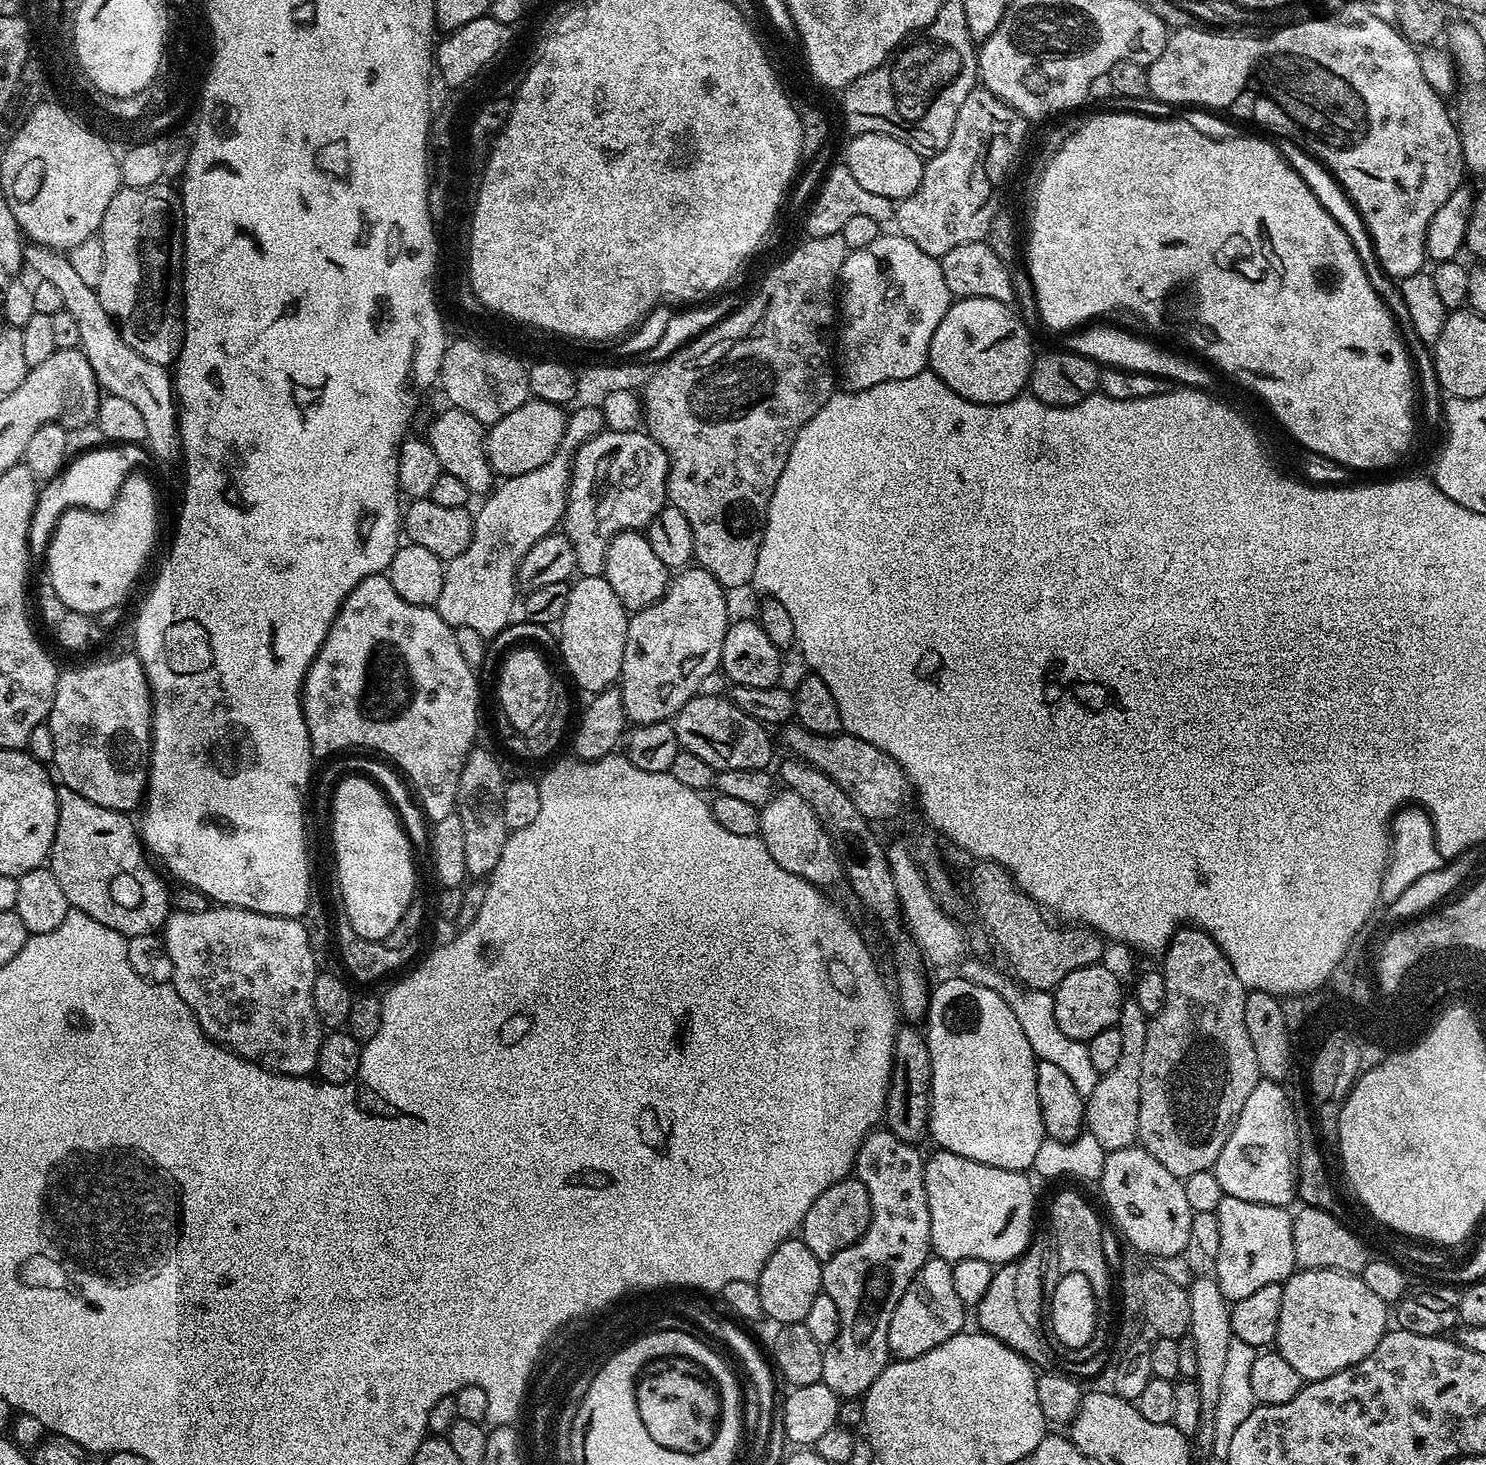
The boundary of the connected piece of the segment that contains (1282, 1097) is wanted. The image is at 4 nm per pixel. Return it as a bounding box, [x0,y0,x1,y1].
[1216,1079,1297,1208]

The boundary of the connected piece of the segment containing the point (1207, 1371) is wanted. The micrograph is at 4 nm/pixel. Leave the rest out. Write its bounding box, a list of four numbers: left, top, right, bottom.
[1188,1275,1234,1414]

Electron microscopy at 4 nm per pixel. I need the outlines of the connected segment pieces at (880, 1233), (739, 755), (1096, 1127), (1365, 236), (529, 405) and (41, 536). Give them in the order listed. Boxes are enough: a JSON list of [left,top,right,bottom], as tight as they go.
[[822,1130,930,1398],[674,694,772,772],[1084,998,1150,1153],[1278,139,1410,325],[484,398,565,478],[28,446,130,557]]

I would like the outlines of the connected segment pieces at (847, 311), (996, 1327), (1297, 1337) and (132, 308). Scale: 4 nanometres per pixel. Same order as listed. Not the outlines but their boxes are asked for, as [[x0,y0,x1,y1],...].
[[838,232,954,392],[974,1259,1060,1370],[1274,1268,1389,1382],[96,183,184,366]]

